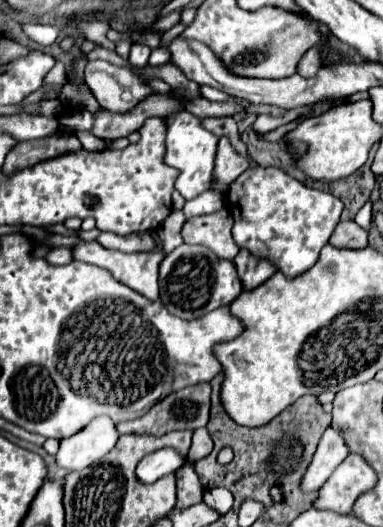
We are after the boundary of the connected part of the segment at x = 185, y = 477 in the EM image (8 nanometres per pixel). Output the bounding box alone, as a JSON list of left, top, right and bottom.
[175,462,205,510]

